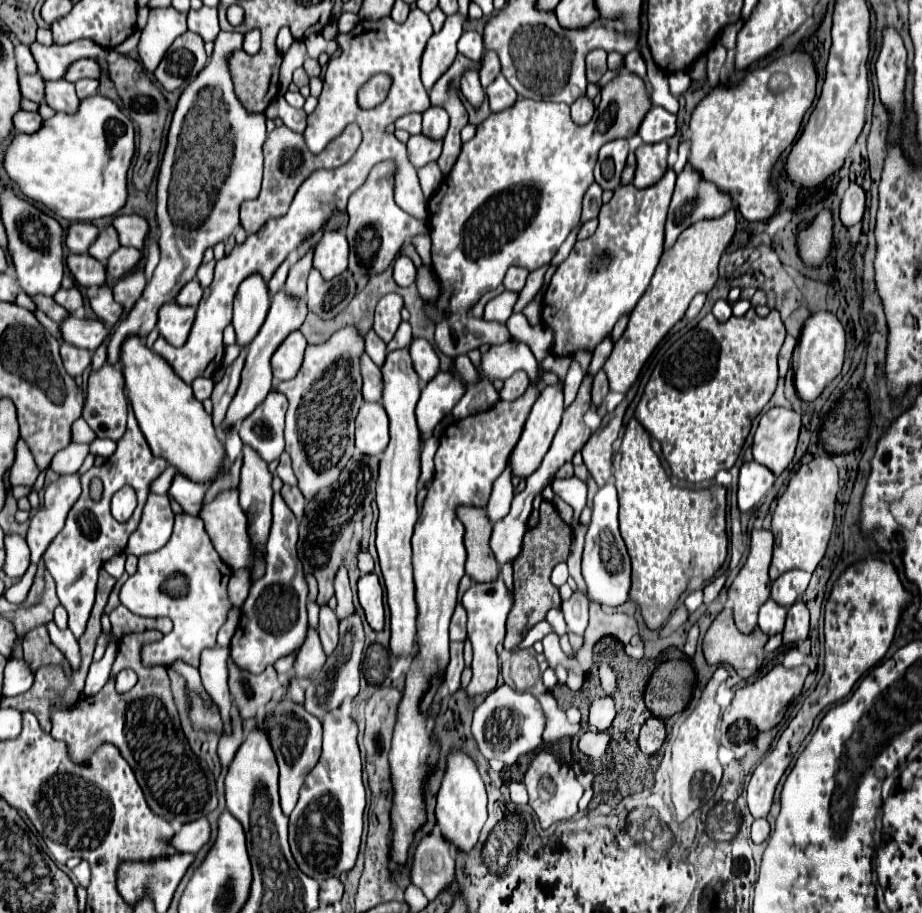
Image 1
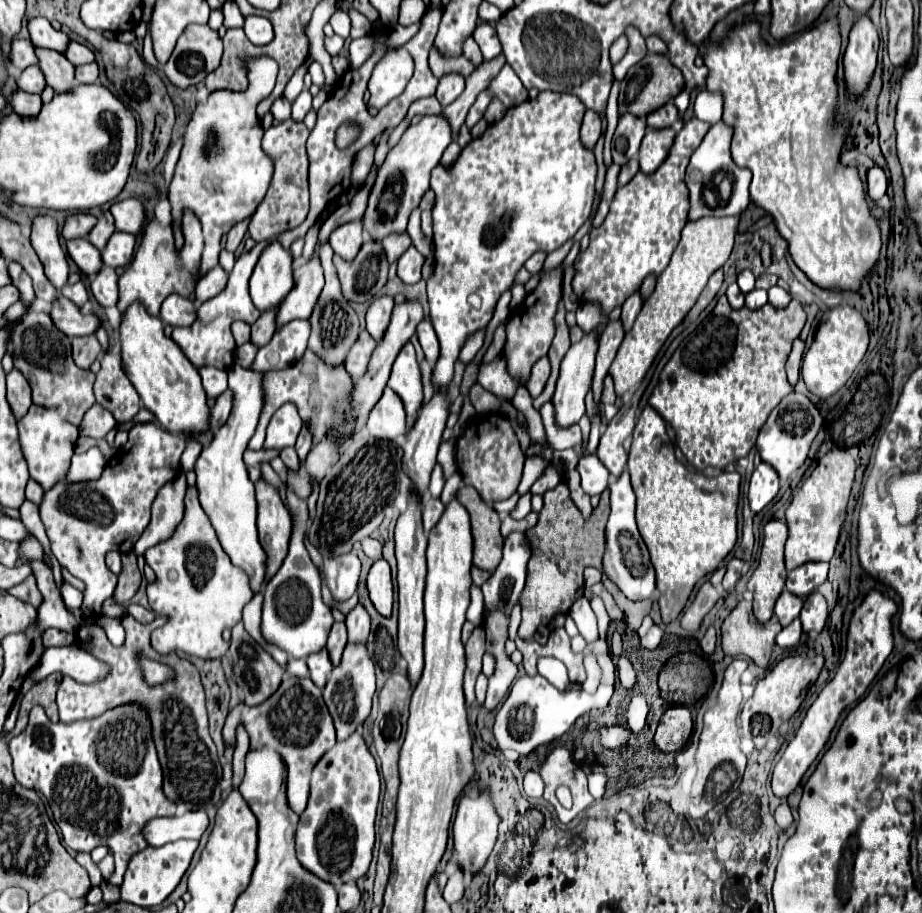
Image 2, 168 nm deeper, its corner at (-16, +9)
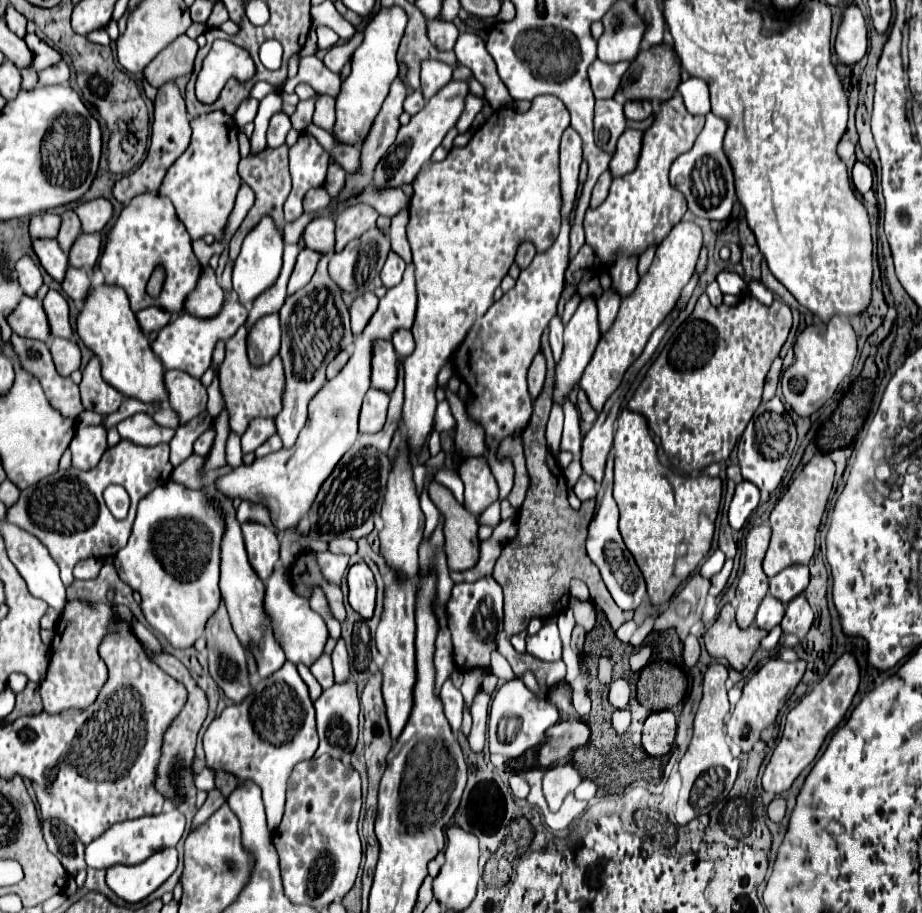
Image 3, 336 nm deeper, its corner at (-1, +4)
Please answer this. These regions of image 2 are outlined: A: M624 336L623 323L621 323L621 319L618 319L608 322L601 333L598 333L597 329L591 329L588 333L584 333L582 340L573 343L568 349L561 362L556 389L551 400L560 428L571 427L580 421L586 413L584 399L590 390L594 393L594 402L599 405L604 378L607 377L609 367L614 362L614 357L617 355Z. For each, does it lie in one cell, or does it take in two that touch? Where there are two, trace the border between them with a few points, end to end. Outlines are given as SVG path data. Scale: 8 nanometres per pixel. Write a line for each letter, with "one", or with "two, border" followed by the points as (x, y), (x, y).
A: two, border (600, 333), (596, 347), (591, 389)

